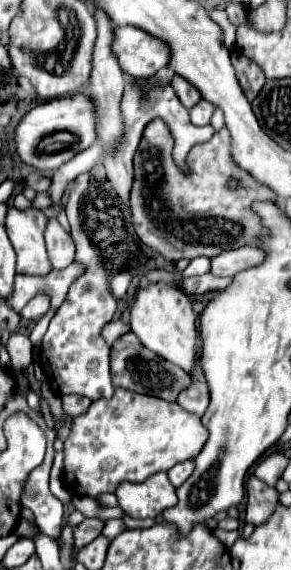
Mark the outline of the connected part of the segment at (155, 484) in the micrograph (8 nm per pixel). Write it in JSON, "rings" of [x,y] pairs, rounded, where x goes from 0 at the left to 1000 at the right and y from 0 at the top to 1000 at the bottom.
{"rings":[[[540,830],[533,837],[512,837],[478,851],[430,844],[423,851],[409,851],[395,868],[430,904],[471,911],[533,911],[567,893],[608,886],[601,854],[574,840],[574,830]]]}

